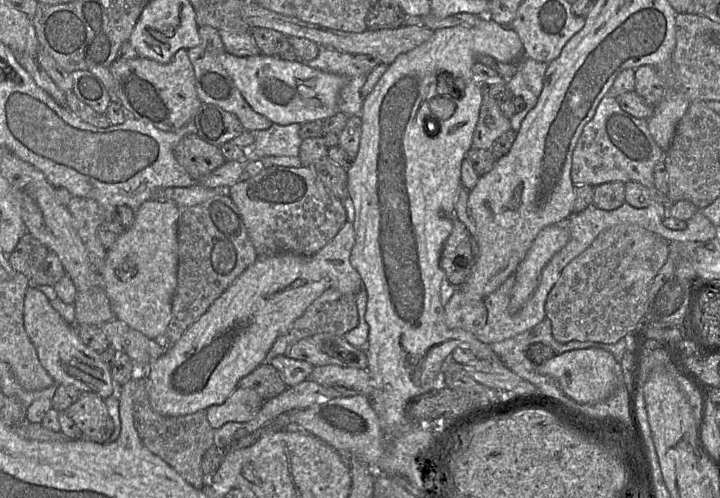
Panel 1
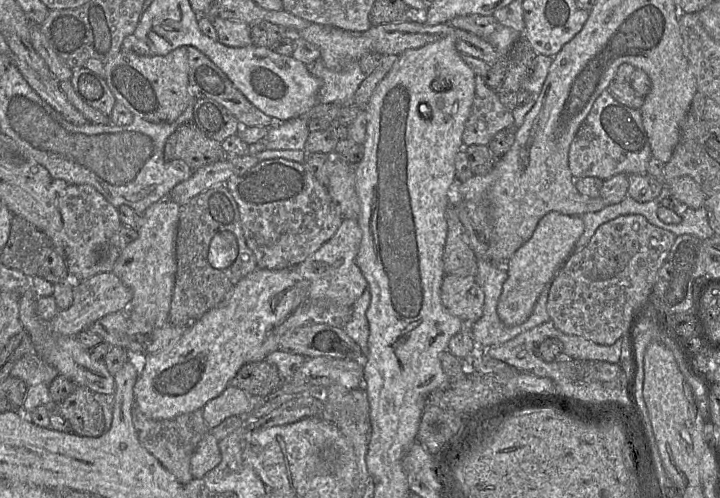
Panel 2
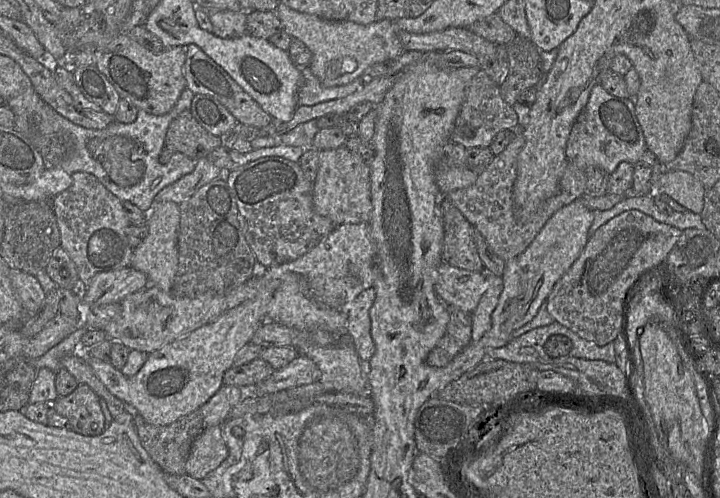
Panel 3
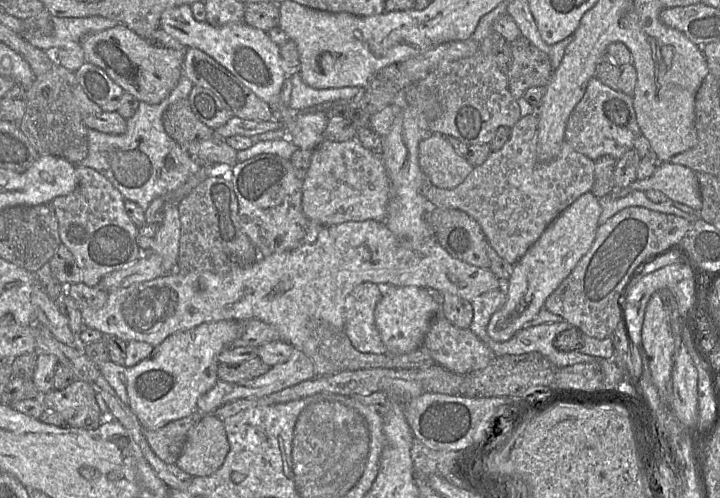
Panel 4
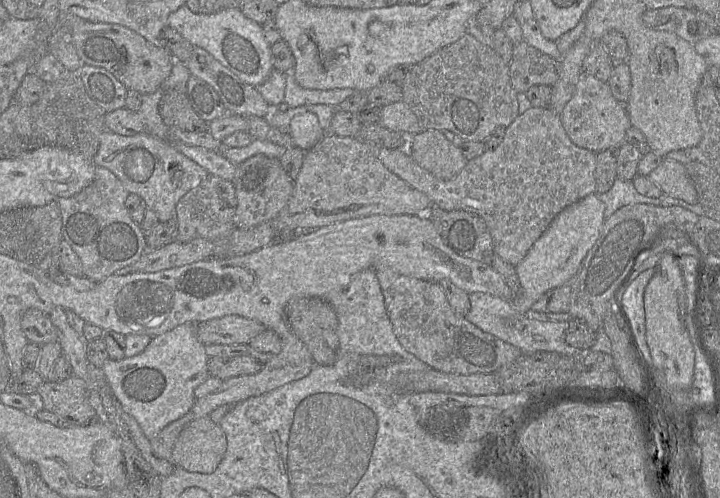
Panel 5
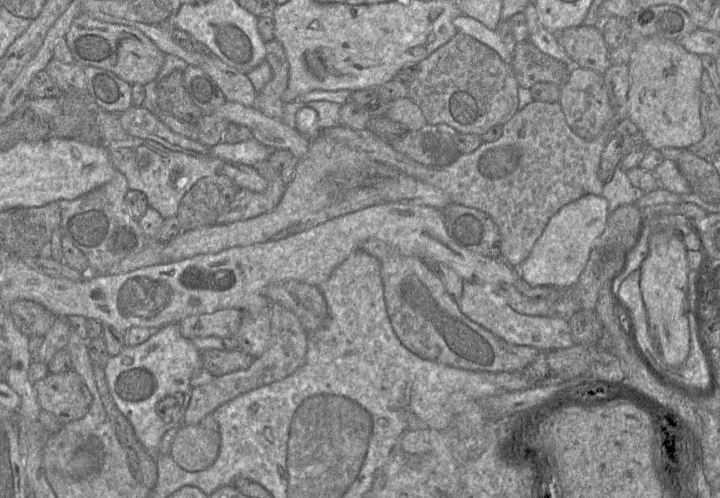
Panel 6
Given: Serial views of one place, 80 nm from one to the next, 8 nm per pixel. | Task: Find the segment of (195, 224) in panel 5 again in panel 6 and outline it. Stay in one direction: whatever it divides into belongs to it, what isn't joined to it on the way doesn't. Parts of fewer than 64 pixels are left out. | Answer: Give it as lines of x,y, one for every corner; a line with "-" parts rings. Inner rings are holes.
222,174
199,179
183,196
178,207
176,216
183,231
215,225
238,189
232,180

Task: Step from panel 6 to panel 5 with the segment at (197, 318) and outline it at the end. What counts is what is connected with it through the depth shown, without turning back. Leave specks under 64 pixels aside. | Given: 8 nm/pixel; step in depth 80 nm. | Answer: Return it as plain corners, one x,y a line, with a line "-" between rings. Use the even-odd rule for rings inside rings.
228,315
196,324
197,337
204,345
248,344
265,329
262,323
237,315

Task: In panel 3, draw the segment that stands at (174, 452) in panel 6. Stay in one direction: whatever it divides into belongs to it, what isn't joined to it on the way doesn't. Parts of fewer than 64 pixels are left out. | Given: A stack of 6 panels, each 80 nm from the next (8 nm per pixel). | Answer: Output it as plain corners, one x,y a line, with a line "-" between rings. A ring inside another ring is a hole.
222,426
204,427
194,440
186,461
186,473
202,480
228,456
229,449
222,435

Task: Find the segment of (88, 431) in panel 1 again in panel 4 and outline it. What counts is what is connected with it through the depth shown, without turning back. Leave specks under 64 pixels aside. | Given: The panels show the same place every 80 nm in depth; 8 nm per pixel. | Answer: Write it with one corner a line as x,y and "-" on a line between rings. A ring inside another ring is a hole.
74,380
65,389
53,389
40,399
47,410
60,414
69,427
95,430
101,425
96,392
87,382

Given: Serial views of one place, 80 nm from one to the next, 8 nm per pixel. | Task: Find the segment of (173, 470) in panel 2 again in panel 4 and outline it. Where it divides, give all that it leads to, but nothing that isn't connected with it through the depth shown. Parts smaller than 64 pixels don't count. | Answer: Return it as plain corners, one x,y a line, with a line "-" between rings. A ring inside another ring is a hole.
199,410
190,415
168,423
158,430
144,430
145,437
153,452
162,461
176,464
188,435
203,417

